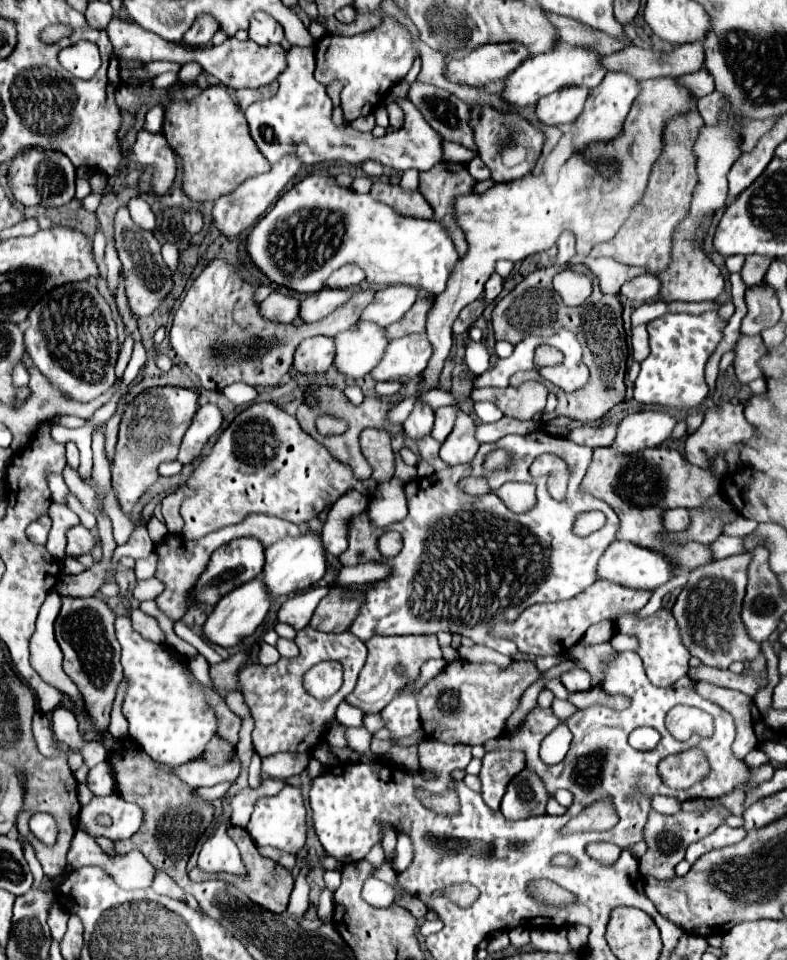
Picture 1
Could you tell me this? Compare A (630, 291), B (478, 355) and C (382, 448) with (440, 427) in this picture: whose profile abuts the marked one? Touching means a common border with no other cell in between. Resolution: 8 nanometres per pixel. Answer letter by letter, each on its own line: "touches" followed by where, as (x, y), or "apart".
A: apart
B: apart
C: apart

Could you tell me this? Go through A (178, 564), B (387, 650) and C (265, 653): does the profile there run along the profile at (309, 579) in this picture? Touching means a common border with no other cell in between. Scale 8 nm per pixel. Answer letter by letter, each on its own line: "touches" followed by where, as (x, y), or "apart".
A: touches (293, 535)
B: apart
C: apart

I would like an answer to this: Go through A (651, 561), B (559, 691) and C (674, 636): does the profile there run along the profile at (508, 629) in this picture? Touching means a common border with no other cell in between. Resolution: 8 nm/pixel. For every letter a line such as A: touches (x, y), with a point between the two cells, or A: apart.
A: touches (624, 585)
B: apart
C: touches (624, 611)

